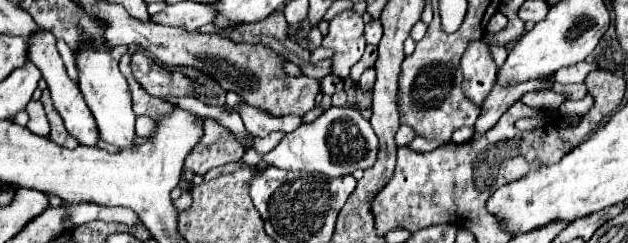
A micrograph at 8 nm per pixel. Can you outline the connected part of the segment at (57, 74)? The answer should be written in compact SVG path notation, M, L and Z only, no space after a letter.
M40 31L40 37L30 37L30 53L28 53L28 59L42 71L42 77L46 79L48 83L48 89L50 89L50 95L52 95L52 101L54 101L54 107L56 111L60 113L60 117L64 119L64 125L68 129L68 133L80 143L80 145L90 145L90 147L96 147L98 141L100 141L100 135L98 135L98 127L96 127L96 121L94 121L94 115L92 111L88 109L78 85L66 75L66 67L56 51L56 39L52 37L52 33L48 31Z

